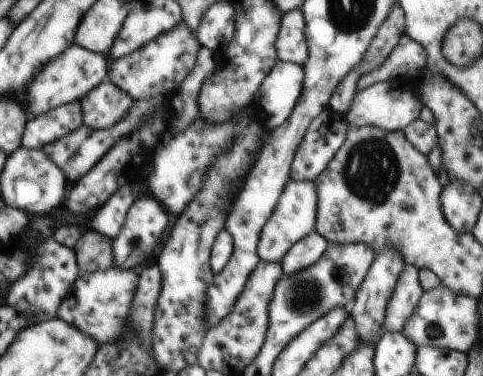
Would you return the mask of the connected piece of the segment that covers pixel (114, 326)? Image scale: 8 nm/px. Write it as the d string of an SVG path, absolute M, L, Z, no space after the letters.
M116 266L105 271L84 274L75 280L69 293L62 299L62 305L58 307L56 317L78 327L79 331L85 332L89 337L95 338L100 346L107 342L115 342L119 338L125 338L129 334L127 316L137 289L138 279L137 271L122 270Z

